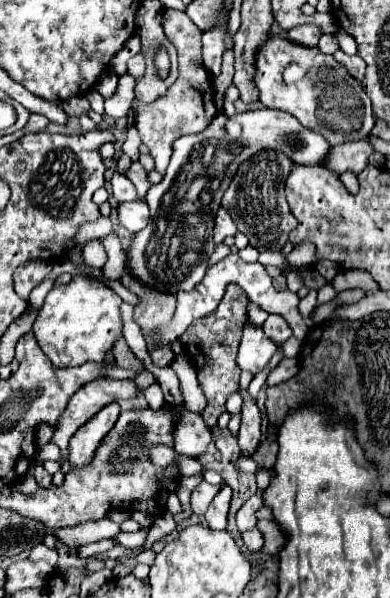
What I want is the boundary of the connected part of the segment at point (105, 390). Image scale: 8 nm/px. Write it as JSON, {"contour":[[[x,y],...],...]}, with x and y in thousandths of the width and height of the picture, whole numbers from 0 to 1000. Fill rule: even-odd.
{"contour":[[[256,630],[246,637],[221,640],[221,647],[205,647],[195,661],[179,664],[169,687],[154,694],[149,714],[138,717],[138,727],[133,727],[133,741],[149,744],[159,758],[159,791],[179,788],[179,774],[169,771],[169,754],[174,754],[174,737],[195,724],[195,717],[210,714],[267,677],[303,667],[344,664],[349,654],[354,651],[333,634],[297,637],[297,634]]]}

